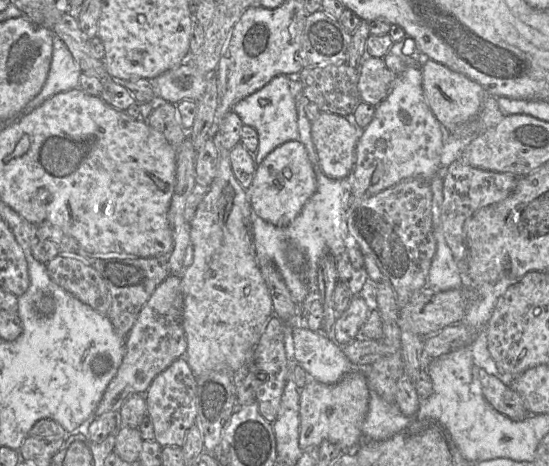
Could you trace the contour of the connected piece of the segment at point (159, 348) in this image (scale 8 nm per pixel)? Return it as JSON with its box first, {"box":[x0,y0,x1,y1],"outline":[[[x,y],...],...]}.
{"box":[95,274,187,416],"outline":[[[170,274],[155,289],[141,309],[131,331],[125,339],[122,362],[108,384],[95,411],[95,416],[119,412],[123,403],[132,395],[145,395],[153,380],[175,360],[184,358],[187,341],[183,328],[183,297],[181,274]]]}

